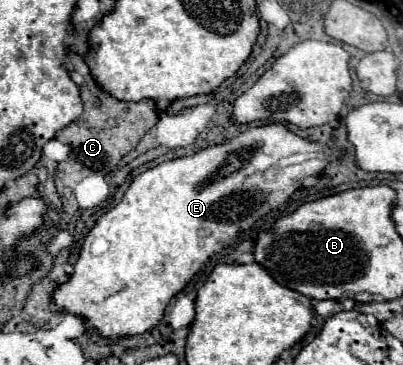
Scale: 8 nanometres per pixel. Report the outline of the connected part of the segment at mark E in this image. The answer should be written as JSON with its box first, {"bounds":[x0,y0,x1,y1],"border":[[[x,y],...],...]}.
{"bounds":[53,123,329,339],"border":[[[271,123],[249,127],[221,145],[209,145],[191,157],[165,161],[143,171],[129,185],[123,201],[103,213],[85,237],[73,275],[53,293],[55,305],[67,313],[81,315],[109,339],[149,331],[163,319],[171,297],[183,291],[211,255],[231,245],[241,231],[249,229],[263,215],[279,209],[301,187],[303,179],[323,173],[329,163],[309,157],[317,149],[315,141],[291,133],[281,123]]]}

